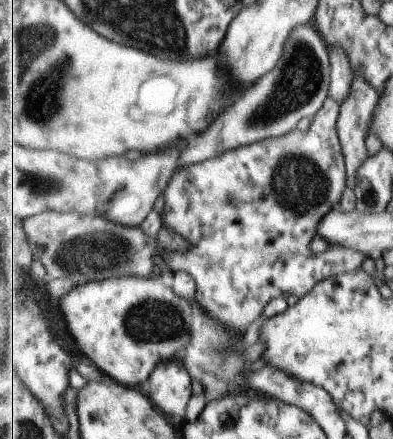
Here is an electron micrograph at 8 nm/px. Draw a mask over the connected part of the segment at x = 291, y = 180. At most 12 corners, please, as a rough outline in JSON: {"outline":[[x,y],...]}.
{"outline":[[305,131],[178,169],[164,250],[242,338],[270,301],[360,269],[312,252],[347,166]]}

